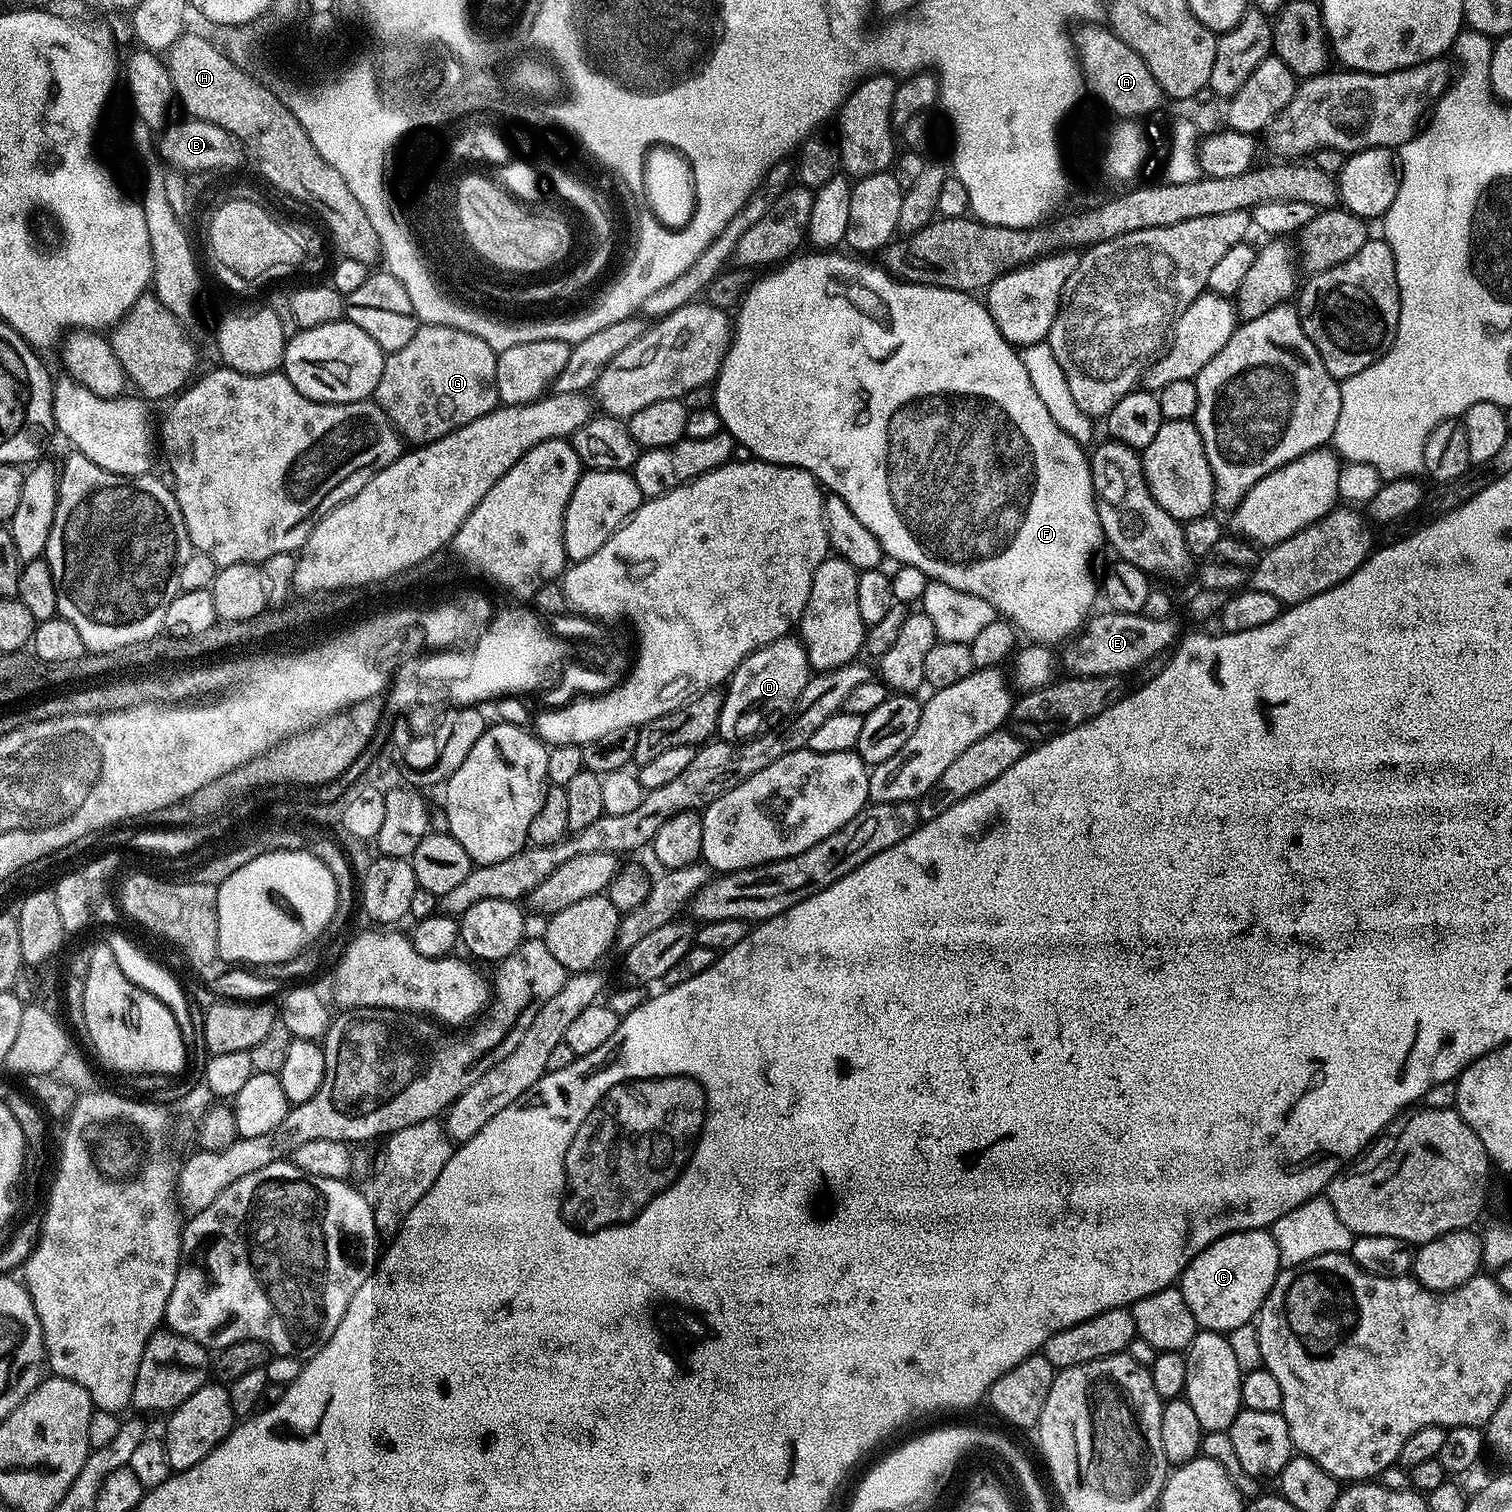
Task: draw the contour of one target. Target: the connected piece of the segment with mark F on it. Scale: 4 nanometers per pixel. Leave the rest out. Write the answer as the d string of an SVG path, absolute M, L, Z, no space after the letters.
M812 250L810 252L812 253L809 256L793 255L791 259L777 267L780 268L777 272L772 272L763 279L762 277L757 279L738 305L738 311L735 313L737 316L734 316L732 343L728 345L728 353L724 355L724 364L714 381L716 390L714 407L720 416L723 431L729 432L741 449L749 448L752 451L749 453L757 460L764 460L768 464L788 464L791 468L804 468L807 472L812 473L814 479L819 480L831 495L840 496L842 502L846 502L846 506L854 514L854 518L858 518L858 522L862 522L862 526L866 526L866 530L870 530L870 534L874 534L874 538L878 538L884 555L889 561L891 559L896 560L897 565L918 566L918 570L922 570L922 574L926 574L929 581L937 580L946 586L954 586L954 590L978 594L978 598L986 598L986 602L993 604L997 613L1007 620L1013 628L1019 630L1023 635L1025 632L1029 641L1052 646L1055 645L1055 640L1065 639L1064 641L1067 641L1073 634L1079 633L1093 611L1093 609L1091 610L1092 603L1098 600L1098 580L1097 577L1096 580L1092 577L1092 559L1095 558L1100 544L1102 548L1102 541L1104 540L1104 531L1100 525L1098 510L1096 509L1097 496L1094 494L1094 486L1092 485L1092 469L1085 449L1074 438L1070 438L1070 434L1066 434L1066 430L1062 430L1058 426L1058 422L1054 422L1054 418L1050 418L1042 398L1038 398L1034 386L1030 386L1030 378L1026 374L1026 366L1022 366L1020 352L1013 345L1008 344L1006 338L1002 338L998 326L994 326L994 318L990 318L987 307L981 301L979 304L975 295L949 288L930 286L929 284L910 284L903 280L897 280L883 267L877 266L875 268L874 265L867 264L864 261L867 259L864 258L853 258L851 255L848 255L849 257L831 256L833 253L828 250Z

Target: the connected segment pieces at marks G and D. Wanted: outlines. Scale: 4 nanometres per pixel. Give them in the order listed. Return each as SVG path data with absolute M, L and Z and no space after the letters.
M421 323L414 338L402 346L402 350L387 353L382 366L382 378L374 393L374 403L386 414L388 421L409 445L423 446L441 440L446 434L490 414L500 404L496 389L497 353L482 338L466 330L458 330L441 324Z
M795 635L783 636L766 646L762 646L757 652L751 652L734 669L732 679L727 681L718 729L719 739L731 740L733 742L750 740L752 737L760 735L761 732L766 732L769 728L781 723L798 702L802 690L806 690L809 679L810 669L808 659L806 658L806 650Z

